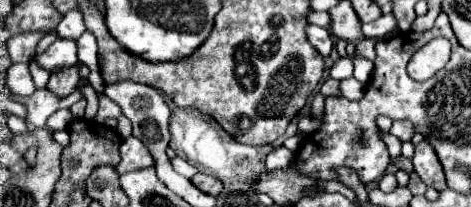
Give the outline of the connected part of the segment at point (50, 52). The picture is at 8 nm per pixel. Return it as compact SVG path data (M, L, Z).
M59 37L43 55L37 57L37 61L47 71L57 71L57 69L71 67L71 65L77 63L77 41Z

